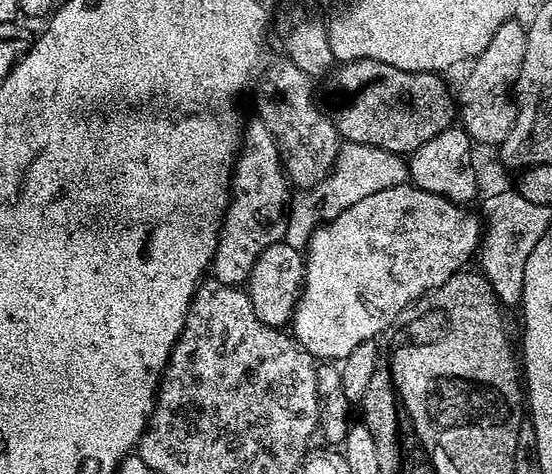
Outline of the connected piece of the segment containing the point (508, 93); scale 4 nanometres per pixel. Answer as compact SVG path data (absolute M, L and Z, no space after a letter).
M511 21L500 25L492 37L492 41L473 60L470 72L466 75L466 80L462 83L462 92L456 95L456 115L463 128L475 144L486 144L489 147L497 148L512 133L512 125L516 121L516 99L512 92L515 90L518 74L524 61L526 52L526 32L527 28L518 24L518 21Z

